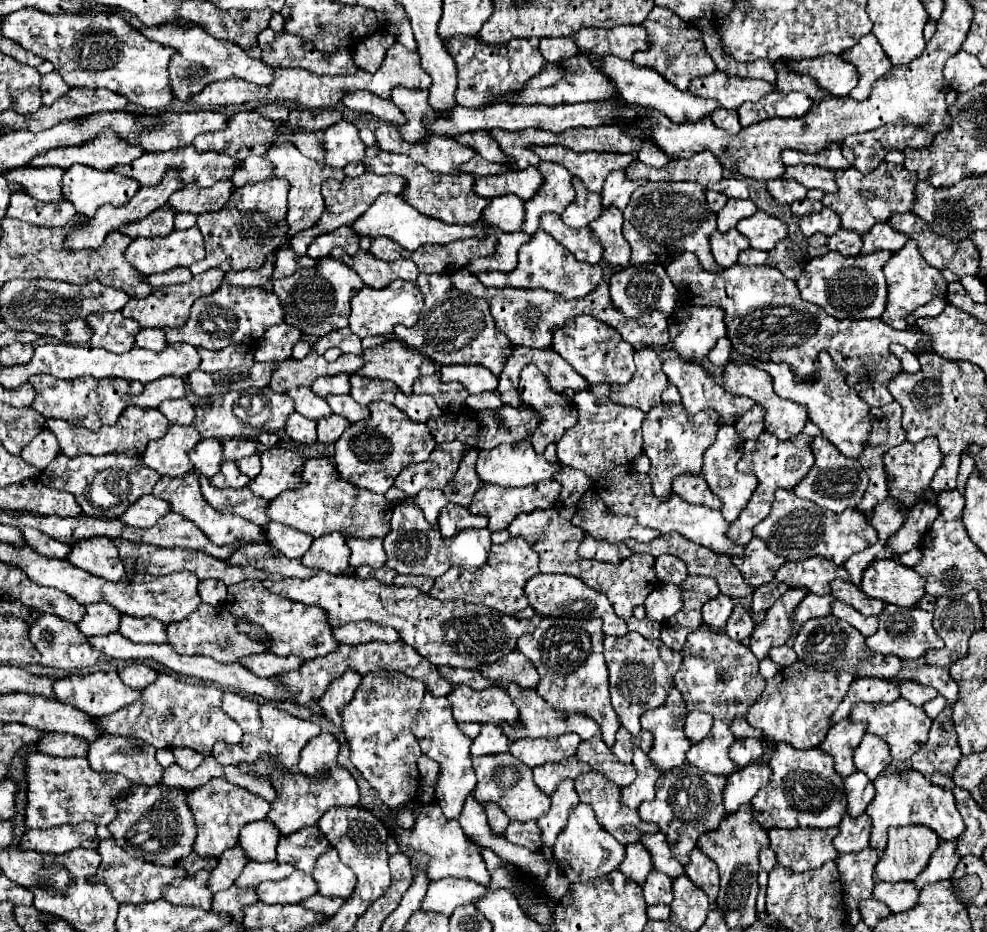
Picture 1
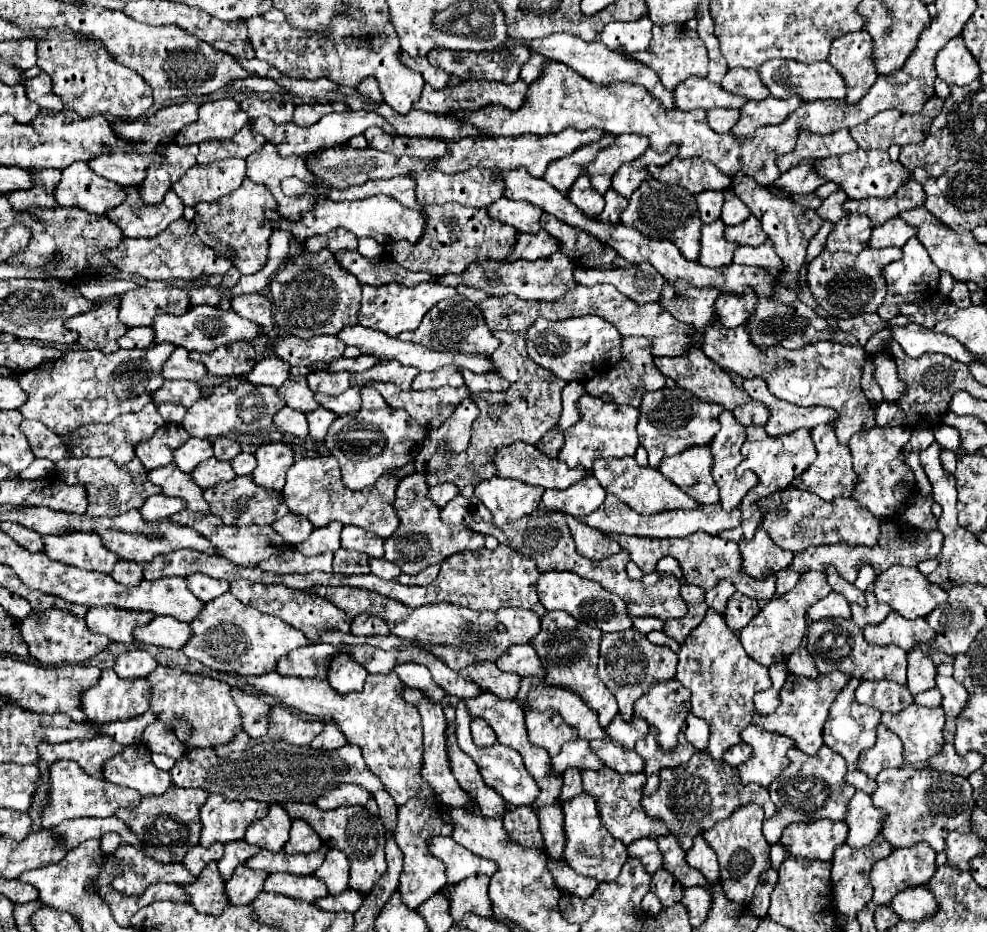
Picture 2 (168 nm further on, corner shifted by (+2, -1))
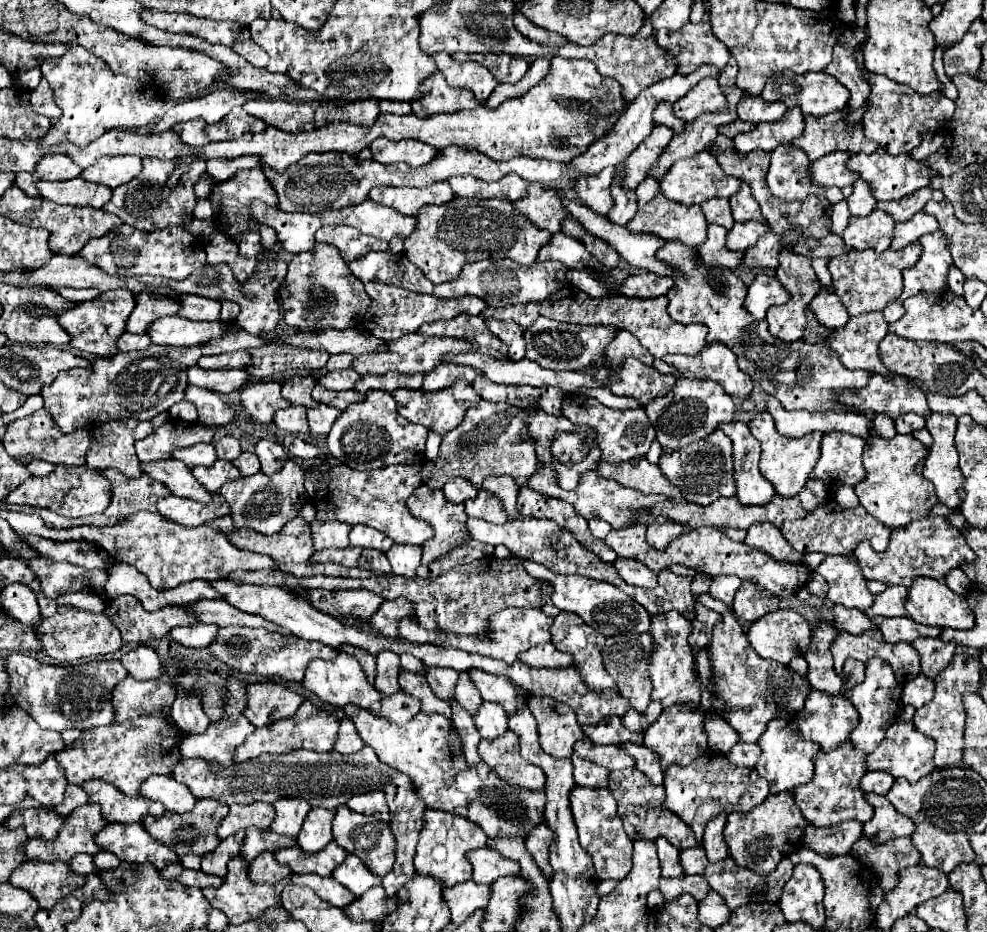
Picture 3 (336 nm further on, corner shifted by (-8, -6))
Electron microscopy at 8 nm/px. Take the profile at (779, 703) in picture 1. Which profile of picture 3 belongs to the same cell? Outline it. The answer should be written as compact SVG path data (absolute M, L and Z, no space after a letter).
M815 692L815 704L797 712L795 722L805 740L817 742L823 752L833 752L857 724L857 710L843 694Z

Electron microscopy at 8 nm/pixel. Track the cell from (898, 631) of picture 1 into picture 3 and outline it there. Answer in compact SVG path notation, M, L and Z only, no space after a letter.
M871 618L873 624L881 630L883 640L887 644L897 644L897 642L913 642L917 638L929 636L929 638L939 638L941 628L935 626L925 626L919 622L913 622L911 618Z

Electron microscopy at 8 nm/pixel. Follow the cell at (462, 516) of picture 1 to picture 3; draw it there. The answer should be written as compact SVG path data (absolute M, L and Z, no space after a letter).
M479 490L479 494L473 500L467 500L465 512L467 512L467 516L481 518L491 524L505 524L507 522L505 512L501 510L501 504L487 490Z

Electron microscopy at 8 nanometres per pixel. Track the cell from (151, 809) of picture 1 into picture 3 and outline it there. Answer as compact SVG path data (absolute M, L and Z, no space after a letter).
M201 798L197 800L195 808L187 814L173 814L173 812L165 812L163 816L155 818L155 816L145 816L141 818L141 824L145 830L149 830L151 838L155 838L157 842L169 846L175 850L179 862L185 866L185 868L191 868L191 870L199 870L201 866L201 856L215 850L219 846L221 840L217 840L215 836L215 830L217 830L217 822L221 822L221 818L227 814L229 806L227 804L221 804L213 798Z

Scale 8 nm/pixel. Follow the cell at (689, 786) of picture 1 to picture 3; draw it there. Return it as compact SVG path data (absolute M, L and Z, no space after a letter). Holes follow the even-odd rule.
M715 752L703 754L701 758L697 758L697 762L691 762L685 768L669 766L669 770L665 772L663 786L667 794L665 798L667 810L677 814L695 832L697 842L703 840L703 830L709 820L717 818L723 812L725 814L735 810L749 812L755 806L759 806L769 794L769 786L757 774L757 770L733 766L725 754L715 754ZM689 820L697 820L697 822L689 822Z

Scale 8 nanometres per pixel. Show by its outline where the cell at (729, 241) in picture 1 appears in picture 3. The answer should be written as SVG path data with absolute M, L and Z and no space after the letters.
M709 226L707 240L697 248L701 260L711 266L725 266L729 270L735 270L741 264L743 252L735 252L727 248L727 230L721 226Z

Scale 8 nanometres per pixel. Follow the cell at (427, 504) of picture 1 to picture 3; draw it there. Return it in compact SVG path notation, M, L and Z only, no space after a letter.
M453 478L453 480L449 480L443 486L443 492L445 492L445 498L449 502L455 502L455 504L461 504L461 502L477 496L477 490L465 478Z

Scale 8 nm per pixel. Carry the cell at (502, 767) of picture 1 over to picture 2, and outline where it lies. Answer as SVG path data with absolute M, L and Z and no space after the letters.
M463 699L457 703L455 709L455 721L457 721L457 745L479 765L479 771L483 775L483 781L495 789L509 805L519 807L519 805L533 805L533 801L539 795L539 787L535 783L535 779L529 775L529 771L525 769L523 759L519 757L519 753L511 747L505 747L501 743L495 743L491 747L477 747L473 743L473 737L469 733L469 713L467 713L467 705L463 705Z

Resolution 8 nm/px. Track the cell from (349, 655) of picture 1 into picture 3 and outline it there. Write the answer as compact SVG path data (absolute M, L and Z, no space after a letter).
M467 670L471 682L477 686L479 694L483 700L487 702L495 702L501 704L505 708L505 712L509 710L517 710L517 706L525 706L527 704L527 696L521 698L521 694L517 694L517 686L513 686L513 682L505 676L495 676L495 674L487 674L483 670Z

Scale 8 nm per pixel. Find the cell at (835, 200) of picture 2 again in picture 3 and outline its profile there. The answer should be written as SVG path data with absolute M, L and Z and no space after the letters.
M855 180L853 194L845 200L853 216L867 216L875 206L875 198L869 194L869 186L865 186L865 182L859 182L859 180Z

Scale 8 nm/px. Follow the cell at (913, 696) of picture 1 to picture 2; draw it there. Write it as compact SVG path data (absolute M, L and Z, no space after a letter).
M915 645L915 649L911 649L911 653L907 653L907 687L911 691L911 695L923 693L927 689L935 687L935 673L937 667L933 663L933 659L929 657L929 649L927 645Z

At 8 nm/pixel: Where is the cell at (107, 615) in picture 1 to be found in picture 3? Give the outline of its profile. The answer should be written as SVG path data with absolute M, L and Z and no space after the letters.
M117 596L107 604L103 614L117 626L123 642L127 644L163 638L171 628L195 624L181 606L147 612L133 596Z

